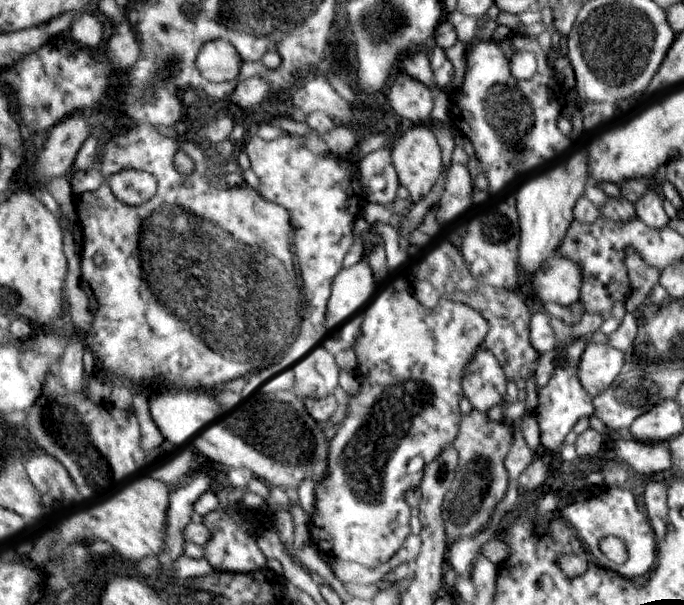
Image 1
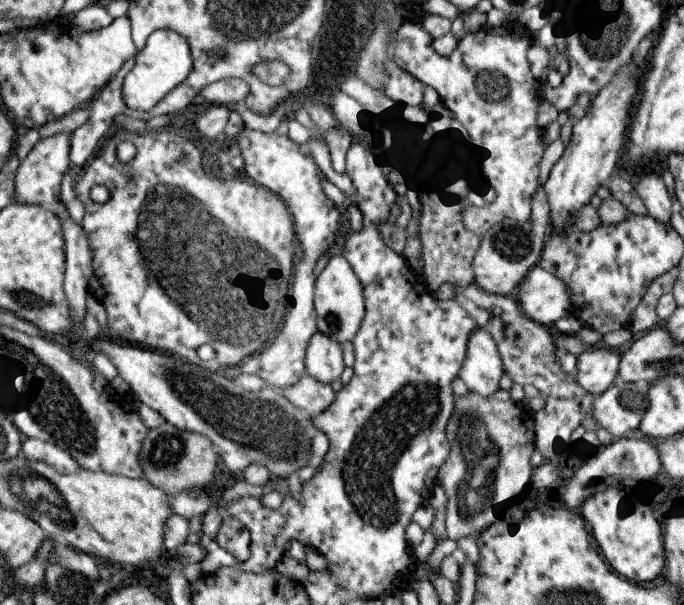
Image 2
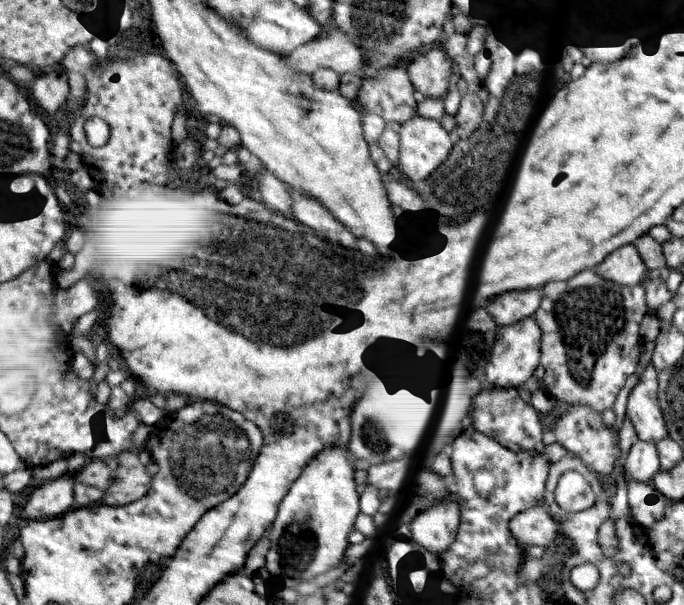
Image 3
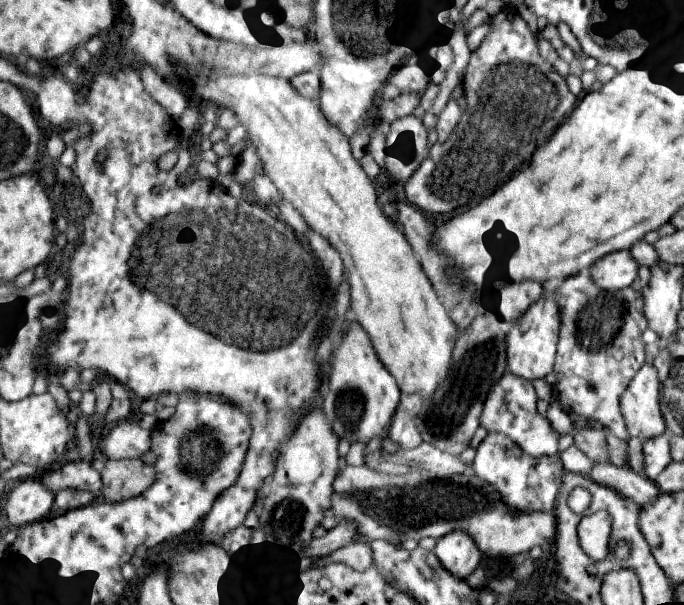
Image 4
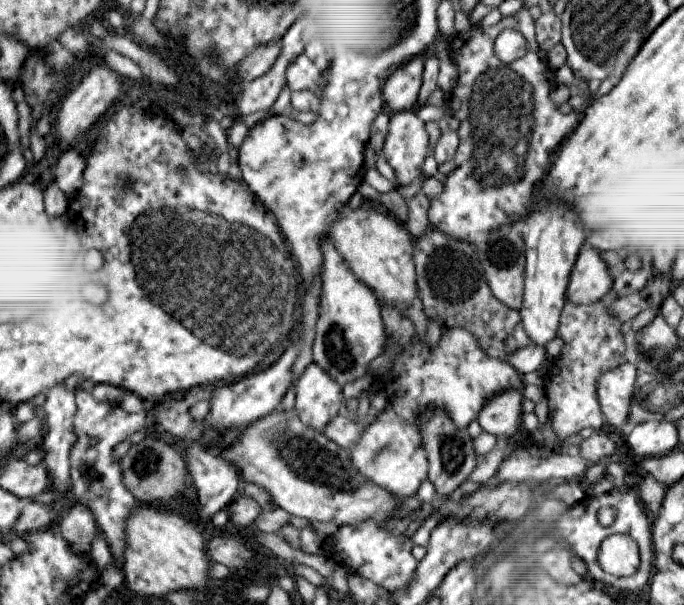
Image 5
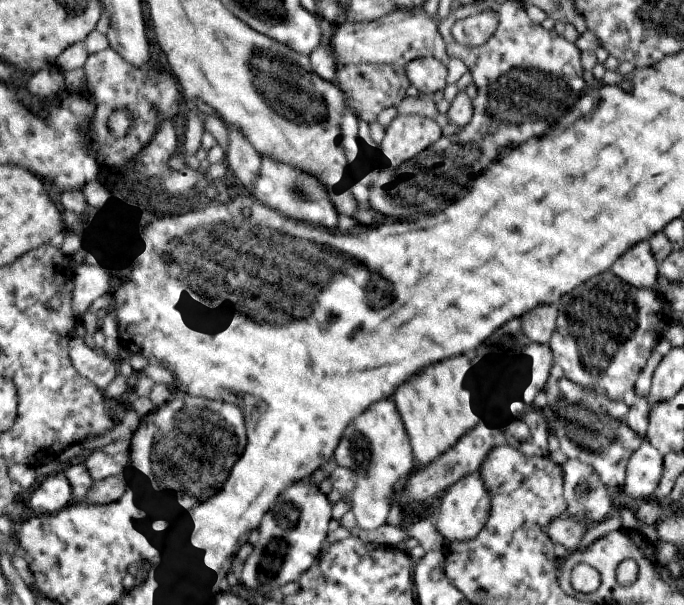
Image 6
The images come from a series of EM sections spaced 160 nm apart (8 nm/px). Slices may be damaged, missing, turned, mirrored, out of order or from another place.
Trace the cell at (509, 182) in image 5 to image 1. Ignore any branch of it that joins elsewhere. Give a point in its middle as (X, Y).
(512, 124)

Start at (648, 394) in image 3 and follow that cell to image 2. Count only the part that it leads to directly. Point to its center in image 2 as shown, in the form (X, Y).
(597, 369)

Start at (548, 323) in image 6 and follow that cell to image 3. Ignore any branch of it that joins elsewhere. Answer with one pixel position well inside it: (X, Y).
(506, 309)

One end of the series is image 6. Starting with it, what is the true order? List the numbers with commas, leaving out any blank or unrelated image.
6, 3, 4, 5, 1, 2

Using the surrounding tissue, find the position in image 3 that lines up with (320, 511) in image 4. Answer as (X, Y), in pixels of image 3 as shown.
(341, 518)

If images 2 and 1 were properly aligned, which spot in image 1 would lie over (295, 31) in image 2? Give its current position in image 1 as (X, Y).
(301, 40)

